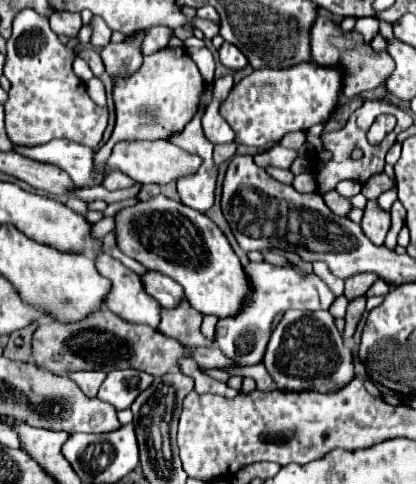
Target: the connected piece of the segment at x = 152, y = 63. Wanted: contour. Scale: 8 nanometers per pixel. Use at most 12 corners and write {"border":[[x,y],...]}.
{"border":[[162,48],[114,82],[120,140],[166,140],[198,112],[204,80]]}

